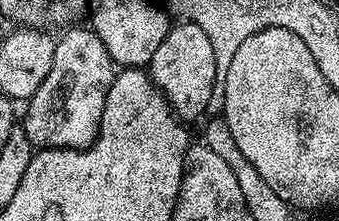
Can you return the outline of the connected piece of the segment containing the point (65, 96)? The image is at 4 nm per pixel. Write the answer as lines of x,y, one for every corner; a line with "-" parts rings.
92,28
77,29
66,29
62,33
65,35
56,39
55,64
51,64
51,72
47,72
47,80
43,80
43,84
39,84
33,97
28,99
29,111
25,114
23,129
27,140
35,148
86,150
101,132
105,97
115,77
115,63
111,60
107,48
103,48
103,40
99,40
99,36

